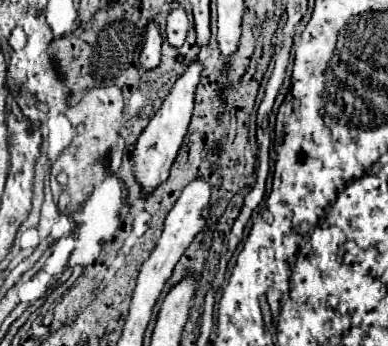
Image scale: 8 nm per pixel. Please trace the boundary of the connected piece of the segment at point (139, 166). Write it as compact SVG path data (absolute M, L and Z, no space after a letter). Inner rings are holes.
M199 59L189 63L187 71L175 81L171 93L165 97L161 109L155 113L155 117L149 121L149 125L139 135L139 141L133 149L133 159L135 159L135 177L145 189L145 193L151 193L159 183L163 183L169 177L169 169L177 157L177 151L183 145L183 139L187 135L191 117L193 117L195 91L201 79L201 71L203 71L203 63Z

